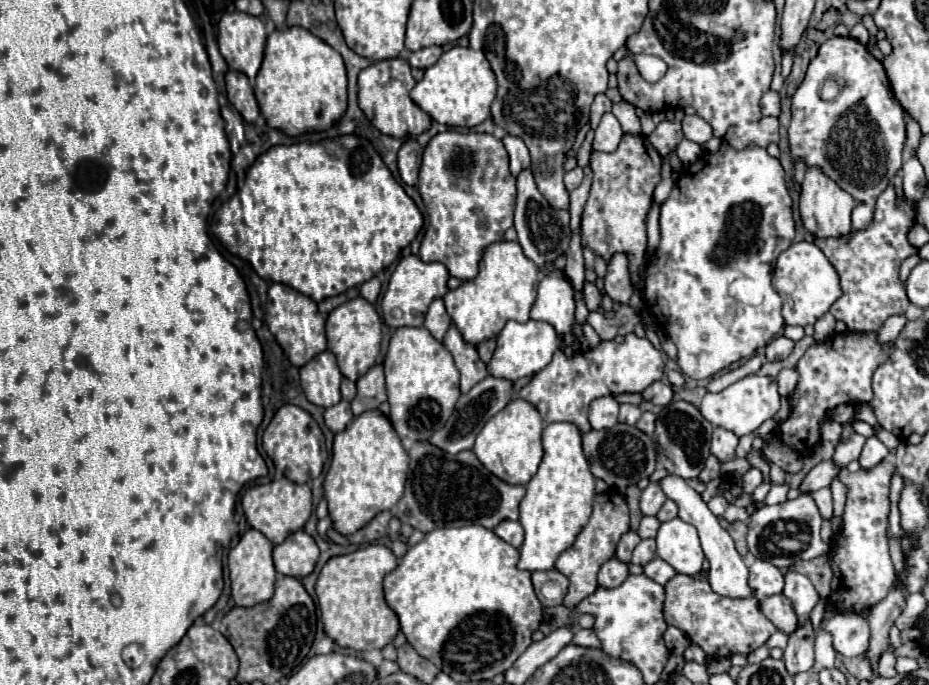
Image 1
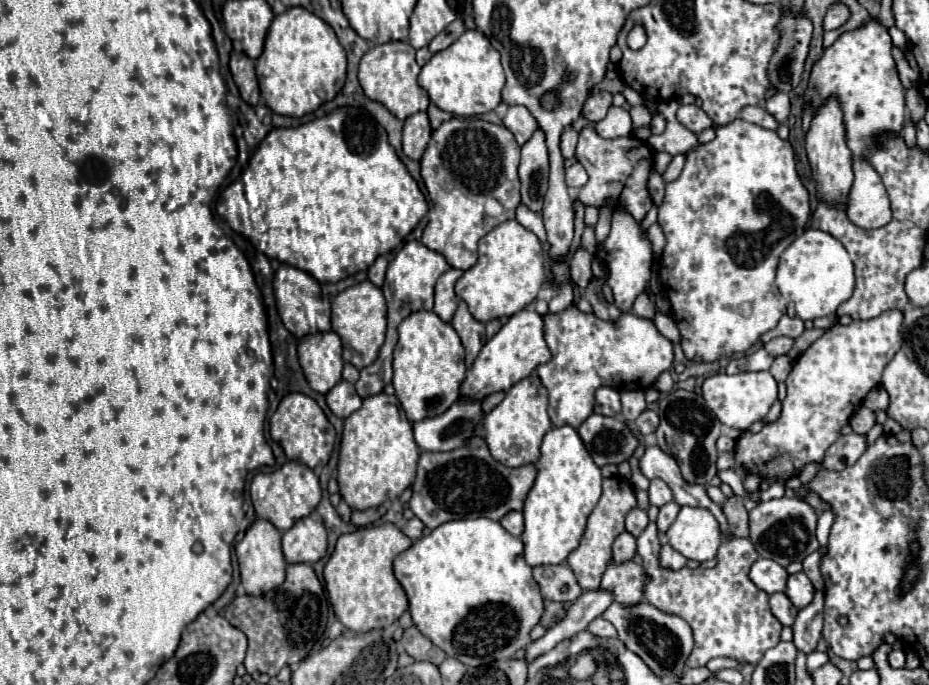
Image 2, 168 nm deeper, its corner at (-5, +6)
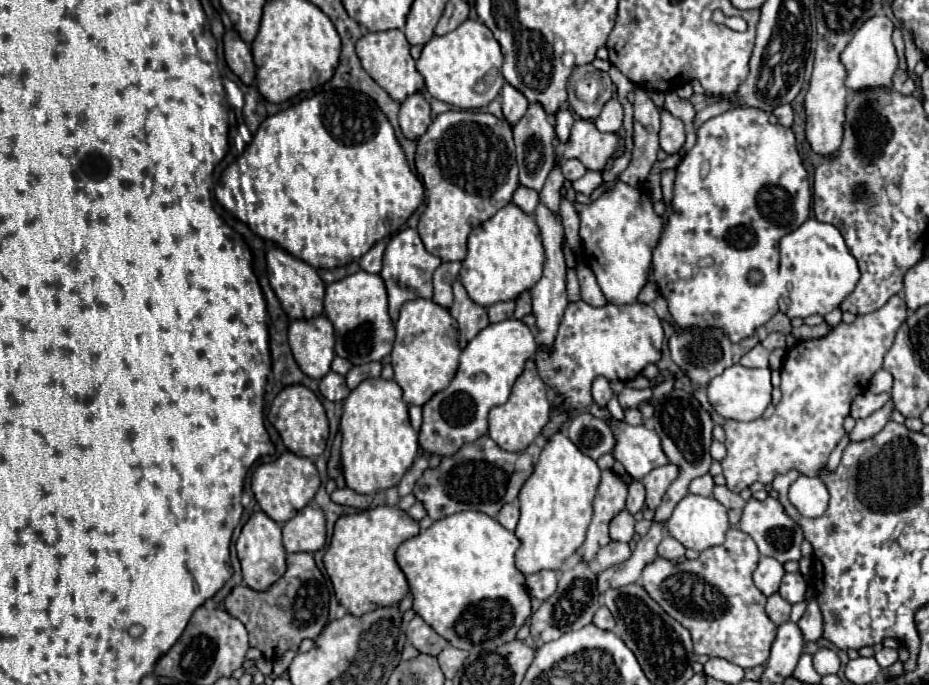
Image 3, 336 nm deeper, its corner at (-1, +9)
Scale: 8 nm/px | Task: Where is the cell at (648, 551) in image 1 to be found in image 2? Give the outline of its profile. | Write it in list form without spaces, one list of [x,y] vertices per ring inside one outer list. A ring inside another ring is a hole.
[[[733,538],[721,544],[717,552],[719,564],[711,570],[707,568],[683,568],[677,572],[663,570],[659,566],[659,550],[643,550],[643,568],[649,576],[649,586],[645,586],[645,600],[659,608],[661,612],[683,618],[695,638],[691,656],[687,658],[687,668],[705,666],[711,658],[727,656],[739,662],[759,662],[763,654],[779,644],[781,622],[769,610],[769,594],[759,590],[749,580],[749,568],[757,560],[757,552],[747,538]]]

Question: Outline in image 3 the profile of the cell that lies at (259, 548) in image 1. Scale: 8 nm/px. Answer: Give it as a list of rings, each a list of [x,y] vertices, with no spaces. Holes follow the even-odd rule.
[[[263,511],[253,513],[249,517],[249,521],[243,525],[241,535],[235,543],[235,549],[237,549],[237,557],[239,557],[243,573],[245,573],[245,585],[249,585],[255,591],[267,591],[285,573],[287,551],[281,541],[281,525],[275,523]]]

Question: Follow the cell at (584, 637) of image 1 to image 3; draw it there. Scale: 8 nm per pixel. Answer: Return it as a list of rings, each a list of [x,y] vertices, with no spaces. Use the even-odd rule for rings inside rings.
[[[601,607],[601,609],[595,613],[593,623],[595,623],[597,627],[603,627],[603,629],[613,629],[613,627],[615,627],[615,619],[613,619],[613,615],[607,611],[607,607]]]

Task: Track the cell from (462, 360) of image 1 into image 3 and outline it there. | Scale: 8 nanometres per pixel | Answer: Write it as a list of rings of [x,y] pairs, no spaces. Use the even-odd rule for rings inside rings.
[[[459,279],[453,283],[453,293],[455,293],[455,301],[449,307],[449,313],[459,323],[459,333],[461,333],[459,341],[461,341],[461,347],[465,347],[481,329],[489,325],[487,309],[469,299]]]

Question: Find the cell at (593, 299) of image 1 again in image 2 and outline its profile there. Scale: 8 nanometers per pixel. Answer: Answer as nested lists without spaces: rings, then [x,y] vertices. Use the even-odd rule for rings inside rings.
[[[579,248],[571,260],[571,280],[579,286],[579,288],[587,288],[587,284],[593,280],[593,272],[591,272],[591,260],[593,256],[589,252],[585,252],[583,248]]]

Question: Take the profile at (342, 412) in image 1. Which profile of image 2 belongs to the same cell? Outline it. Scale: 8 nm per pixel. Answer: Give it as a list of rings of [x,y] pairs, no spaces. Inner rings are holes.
[[[339,382],[333,390],[327,394],[327,406],[331,412],[339,418],[347,418],[351,412],[361,408],[361,398],[355,392],[355,386],[349,382]]]

